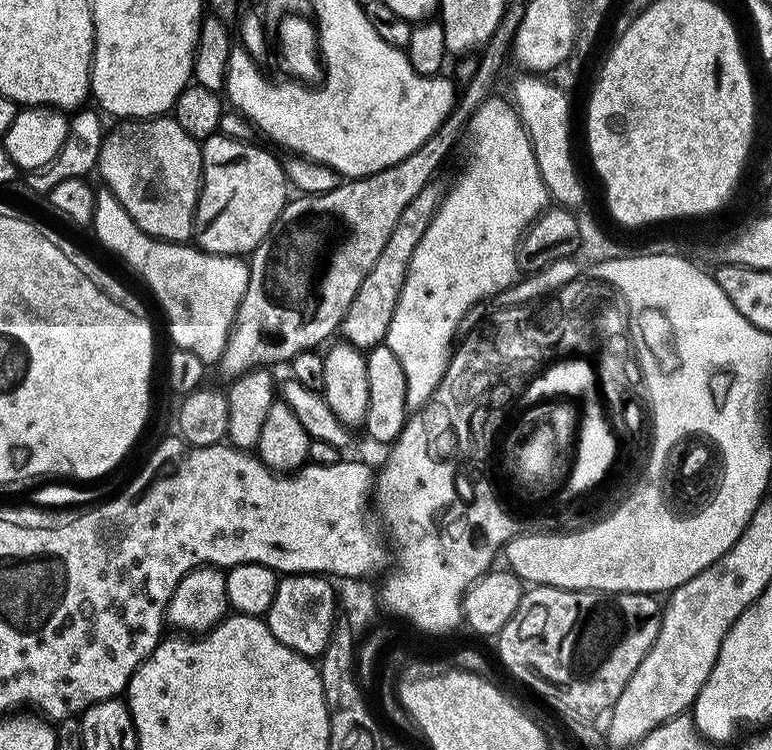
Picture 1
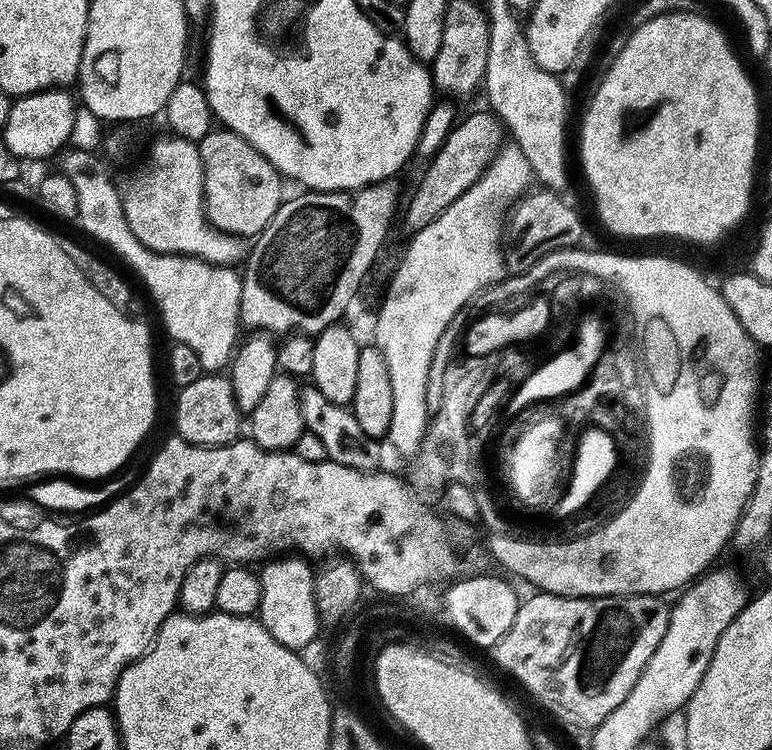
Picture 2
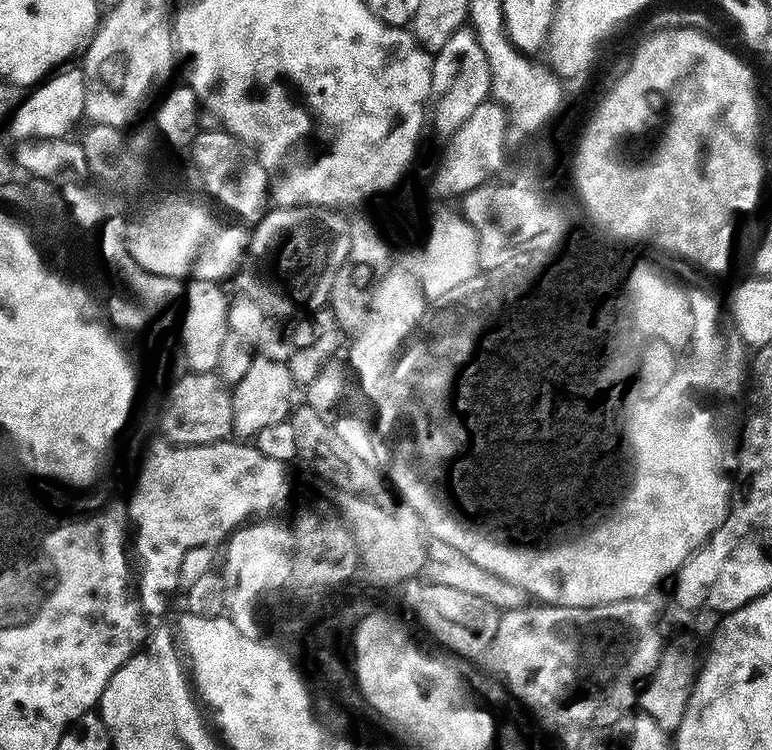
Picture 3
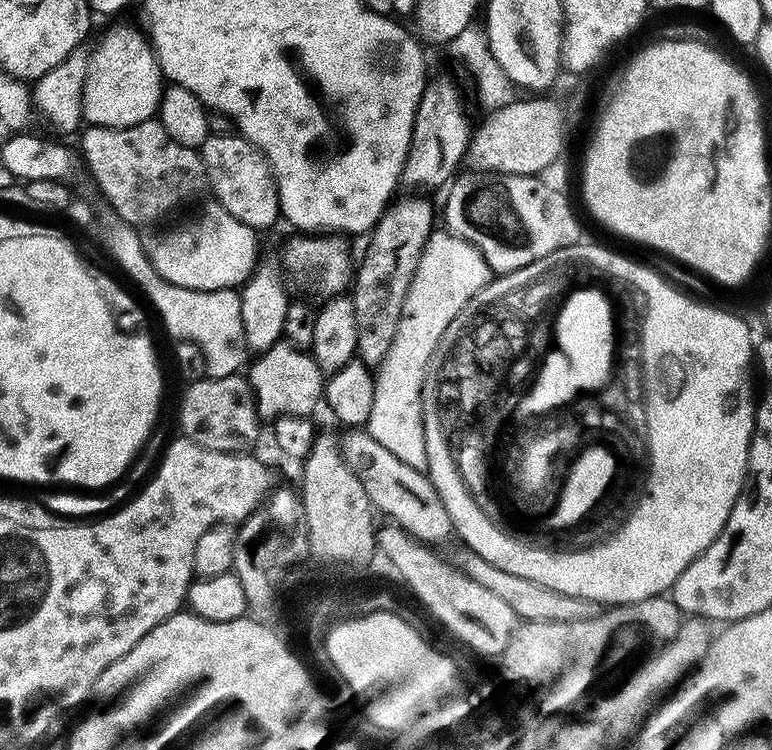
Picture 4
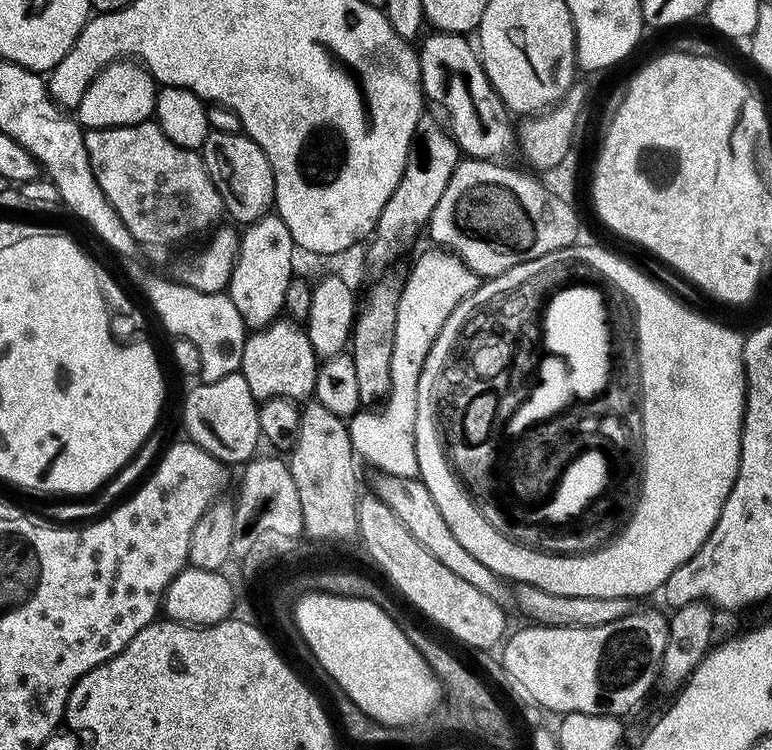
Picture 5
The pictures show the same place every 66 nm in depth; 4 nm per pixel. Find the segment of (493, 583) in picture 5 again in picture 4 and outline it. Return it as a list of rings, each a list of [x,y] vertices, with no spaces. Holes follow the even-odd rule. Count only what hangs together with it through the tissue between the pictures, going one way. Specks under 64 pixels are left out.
[[[362,428],[351,429],[348,435],[341,437],[339,445],[345,464],[356,474],[371,505],[379,513],[384,512],[413,539],[430,546],[437,546],[453,535],[452,523],[440,495],[421,469],[406,466]]]

